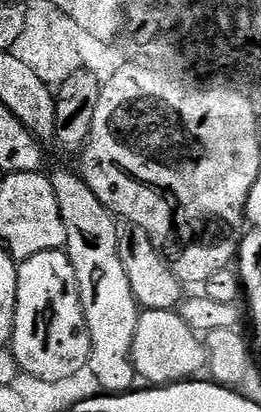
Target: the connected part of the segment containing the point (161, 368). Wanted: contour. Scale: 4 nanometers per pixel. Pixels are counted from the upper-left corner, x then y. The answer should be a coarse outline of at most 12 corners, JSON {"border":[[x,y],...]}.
{"border":[[177,310],[138,317],[134,370],[150,385],[207,370],[206,344]]}

